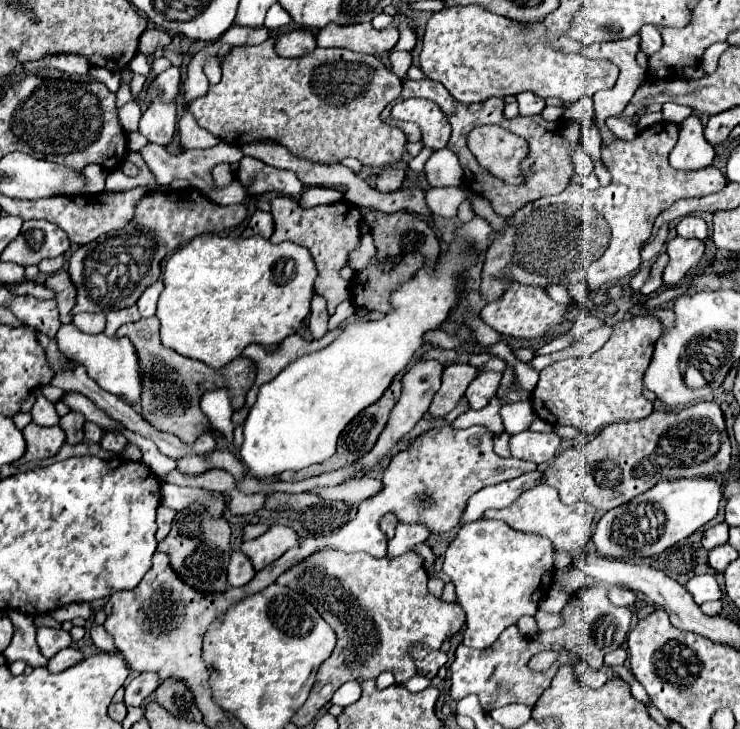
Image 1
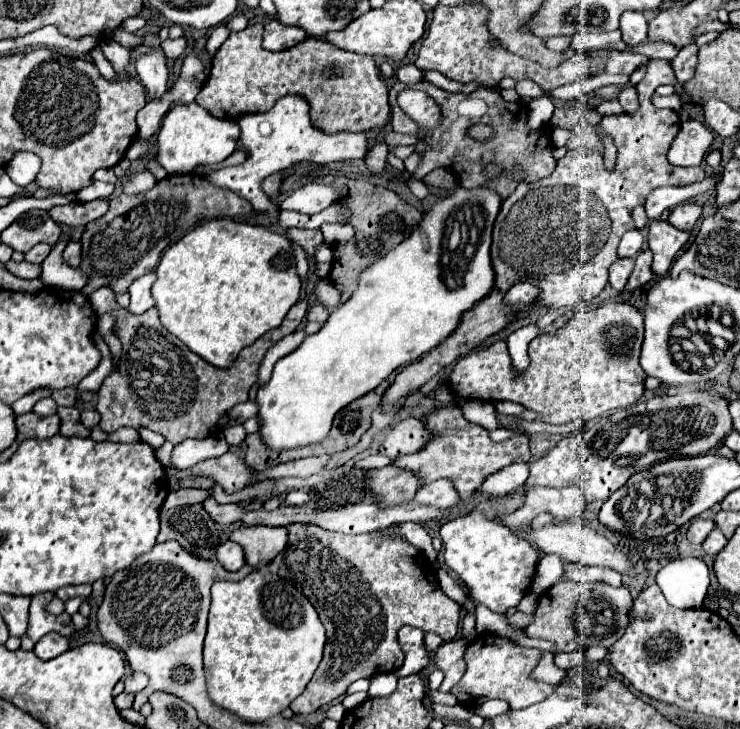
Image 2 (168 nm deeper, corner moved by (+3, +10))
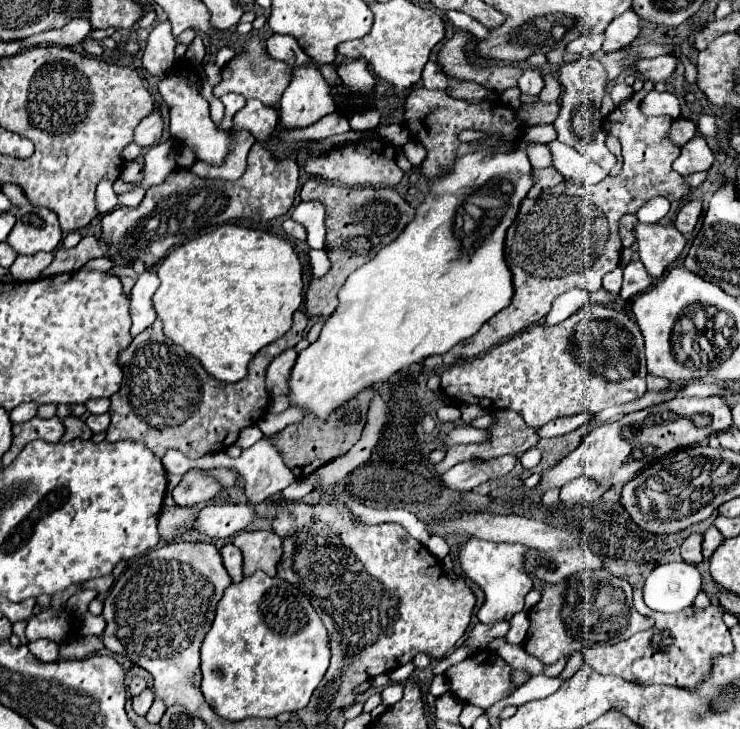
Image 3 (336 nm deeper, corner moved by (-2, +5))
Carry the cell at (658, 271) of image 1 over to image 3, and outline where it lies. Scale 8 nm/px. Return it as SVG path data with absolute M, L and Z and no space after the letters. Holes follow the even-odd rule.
M635 259L623 269L623 289L621 289L621 299L631 299L639 295L641 291L647 291L653 285L653 279L649 277L645 265Z

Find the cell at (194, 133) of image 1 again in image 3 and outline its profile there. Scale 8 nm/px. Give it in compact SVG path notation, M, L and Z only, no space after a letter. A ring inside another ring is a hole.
M155 109L153 113L149 113L147 117L141 119L141 123L135 129L135 143L143 145L143 147L159 143L161 135L163 135L163 125L165 123L163 123L163 117L157 115L157 113L161 113L161 111Z

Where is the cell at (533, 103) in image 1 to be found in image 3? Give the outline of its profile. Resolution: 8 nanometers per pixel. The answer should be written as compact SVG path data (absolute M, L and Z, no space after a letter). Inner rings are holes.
M527 69L521 77L519 77L519 89L521 93L529 95L529 97L537 97L543 89L543 77L537 69Z

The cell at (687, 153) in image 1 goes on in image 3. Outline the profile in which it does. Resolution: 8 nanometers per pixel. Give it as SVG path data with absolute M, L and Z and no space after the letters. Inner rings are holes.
M695 135L681 147L681 155L675 159L673 169L679 175L691 175L695 171L707 171L715 161L715 153L707 145L705 137Z

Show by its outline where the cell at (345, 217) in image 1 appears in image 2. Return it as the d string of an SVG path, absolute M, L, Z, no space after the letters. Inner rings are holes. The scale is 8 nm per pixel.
M290 228L290 230L288 230L288 238L292 238L296 244L300 244L300 246L306 250L306 254L308 254L310 258L314 256L314 248L316 248L318 244L324 242L320 230L300 230L300 228Z

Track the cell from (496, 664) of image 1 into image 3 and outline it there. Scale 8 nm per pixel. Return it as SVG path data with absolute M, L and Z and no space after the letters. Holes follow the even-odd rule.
M479 649L477 653L469 655L465 661L457 663L455 667L451 667L447 671L447 677L449 677L451 693L455 693L463 703L471 703L471 705L477 705L481 709L487 709L489 705L509 697L515 689L525 685L529 681L531 673L525 671L525 669L511 667L505 659L501 659L491 649Z

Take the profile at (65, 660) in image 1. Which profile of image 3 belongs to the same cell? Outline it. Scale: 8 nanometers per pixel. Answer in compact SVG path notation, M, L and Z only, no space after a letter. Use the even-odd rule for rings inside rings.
M39 639L35 643L29 643L29 651L45 663L53 663L59 659L59 643L49 641L49 639Z

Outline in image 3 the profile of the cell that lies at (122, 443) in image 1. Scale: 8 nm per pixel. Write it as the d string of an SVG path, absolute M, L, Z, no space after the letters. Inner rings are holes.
M297 311L293 327L253 357L247 367L247 377L237 383L221 383L211 377L195 357L185 353L181 345L167 339L157 319L119 353L117 363L123 369L123 381L121 389L111 395L107 441L143 441L157 457L163 457L171 447L191 459L225 451L235 443L243 427L255 425L267 413L269 395L265 391L265 369L273 357L301 341L305 327L307 315ZM227 435L231 435L231 441L225 441Z

